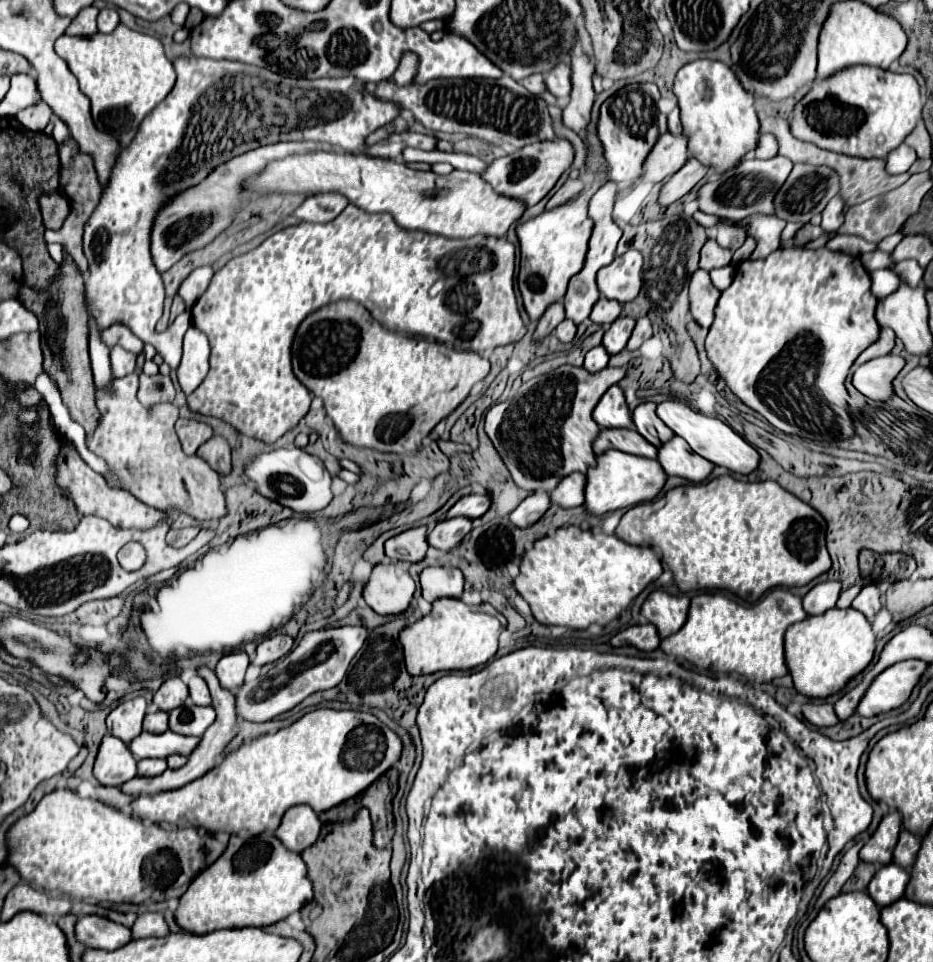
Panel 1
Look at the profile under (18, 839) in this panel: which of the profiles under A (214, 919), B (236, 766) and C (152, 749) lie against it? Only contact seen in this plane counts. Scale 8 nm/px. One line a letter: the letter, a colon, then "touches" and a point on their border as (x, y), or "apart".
A: touches (200, 872)
B: touches (149, 823)
C: apart

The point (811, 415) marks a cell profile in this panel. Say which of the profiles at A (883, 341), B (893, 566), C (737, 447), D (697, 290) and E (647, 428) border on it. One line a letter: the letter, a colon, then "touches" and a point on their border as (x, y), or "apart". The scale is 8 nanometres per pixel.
A: touches (870, 344)
B: apart
C: apart
D: touches (714, 310)
E: apart

